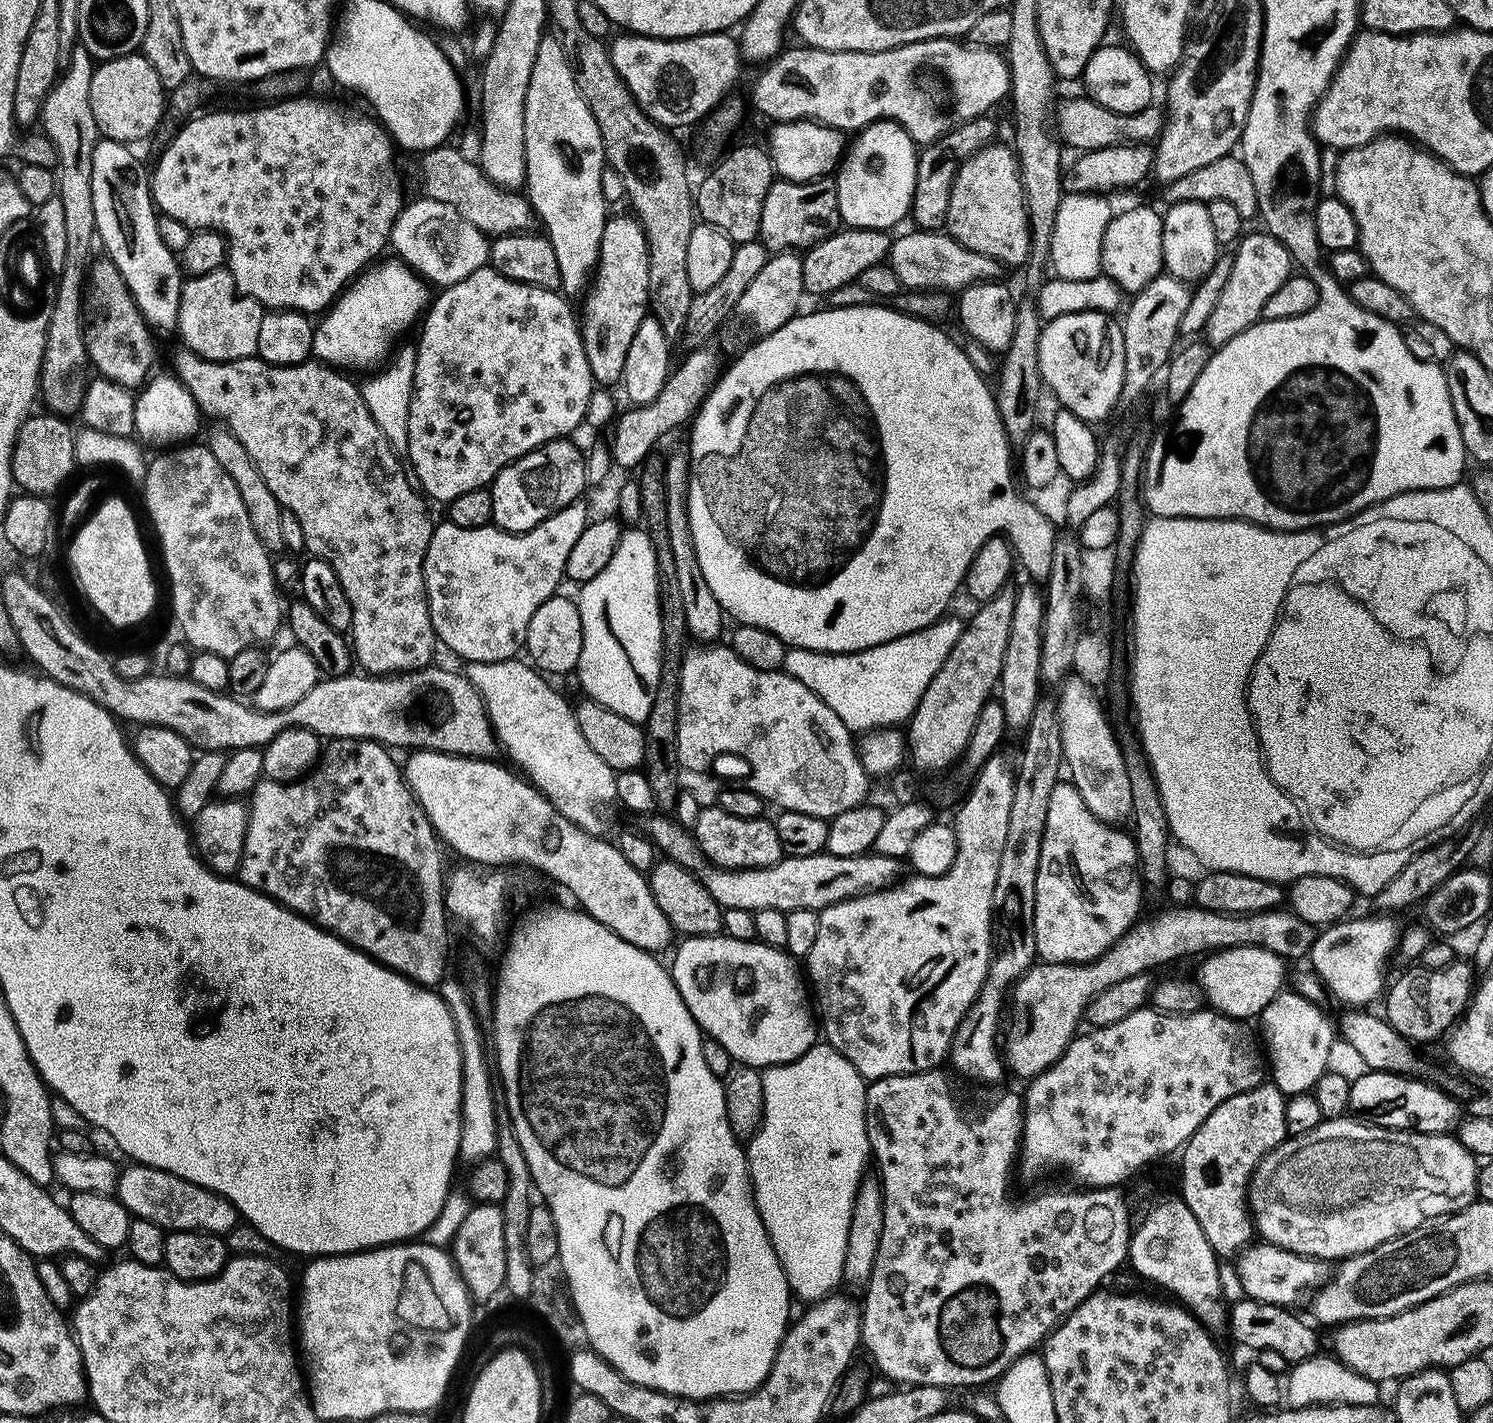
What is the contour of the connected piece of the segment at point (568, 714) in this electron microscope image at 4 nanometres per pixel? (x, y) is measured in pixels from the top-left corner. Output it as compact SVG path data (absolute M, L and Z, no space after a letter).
M521 660L471 662L465 667L464 675L479 690L497 741L526 772L525 777L533 787L584 833L607 837L610 828L606 821L607 807L616 800L617 773L587 745L571 702L569 704L543 673Z

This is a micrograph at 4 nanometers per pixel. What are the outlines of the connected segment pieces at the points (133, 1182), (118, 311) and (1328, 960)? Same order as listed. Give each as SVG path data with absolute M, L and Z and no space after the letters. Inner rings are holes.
M129 1163L116 1181L118 1199L137 1220L154 1222L168 1232L214 1232L228 1234L238 1221L238 1213L225 1196L206 1190L189 1180L178 1178L166 1170L145 1164Z
M109 258L93 259L86 272L86 295L83 297L84 305L84 345L88 351L88 359L91 367L96 367L96 372L107 380L129 390L141 387L153 375L156 367L156 340L153 329L144 320L139 306L135 304L135 298L131 290L127 288L122 273L118 266Z
M1371 914L1361 920L1345 918L1325 927L1312 944L1310 961L1311 971L1319 977L1329 993L1332 992L1344 1006L1368 1006L1371 1000L1379 1001L1386 988L1384 967L1388 955L1398 948L1401 925L1396 925L1391 915Z

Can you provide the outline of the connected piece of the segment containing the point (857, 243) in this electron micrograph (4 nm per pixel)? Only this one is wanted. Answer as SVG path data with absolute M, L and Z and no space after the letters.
M841 227L833 236L826 237L803 253L802 278L805 293L827 298L832 291L859 281L869 266L883 264L892 251L893 237L882 229Z

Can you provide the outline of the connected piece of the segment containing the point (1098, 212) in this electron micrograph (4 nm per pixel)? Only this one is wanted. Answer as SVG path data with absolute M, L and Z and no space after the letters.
M1070 192L1061 195L1051 234L1049 263L1059 279L1068 281L1092 280L1101 273L1101 246L1106 226L1114 215L1107 197L1097 193Z

